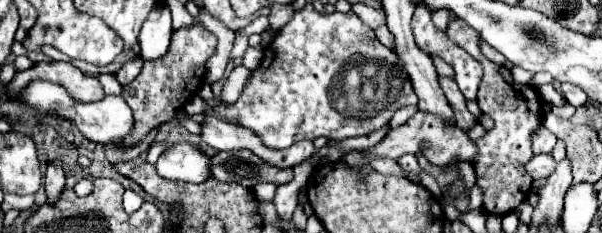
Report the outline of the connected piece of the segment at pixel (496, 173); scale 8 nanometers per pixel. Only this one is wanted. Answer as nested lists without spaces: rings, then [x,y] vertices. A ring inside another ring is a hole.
[[[453,19],[447,25],[445,33],[453,43],[457,43],[469,55],[473,55],[483,65],[485,71],[479,85],[477,103],[485,115],[493,117],[495,127],[483,139],[475,141],[479,145],[479,155],[475,157],[473,163],[477,171],[477,185],[485,193],[483,209],[489,215],[505,215],[515,207],[519,207],[519,203],[527,199],[531,189],[531,177],[527,177],[525,173],[525,163],[533,157],[529,137],[541,125],[541,97],[533,95],[527,99],[527,95],[521,89],[515,91],[509,69],[495,65],[487,57],[483,57],[483,53],[479,51],[479,33],[473,31],[465,21]]]

